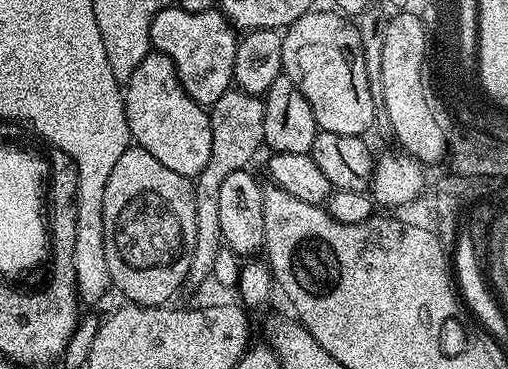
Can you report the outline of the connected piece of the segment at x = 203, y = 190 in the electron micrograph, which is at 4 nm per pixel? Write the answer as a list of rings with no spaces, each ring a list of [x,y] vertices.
[[[237,89],[225,91],[220,101],[209,108],[212,153],[208,153],[208,165],[204,165],[204,169],[193,180],[196,197],[196,245],[192,249],[189,278],[198,283],[213,276],[216,257],[224,246],[220,229],[220,188],[230,174],[249,168],[254,154],[263,150],[265,109],[266,104],[259,96]]]

